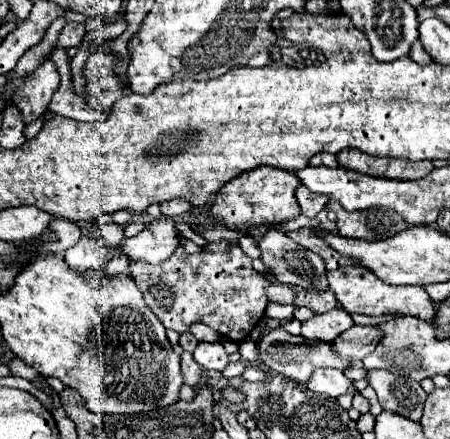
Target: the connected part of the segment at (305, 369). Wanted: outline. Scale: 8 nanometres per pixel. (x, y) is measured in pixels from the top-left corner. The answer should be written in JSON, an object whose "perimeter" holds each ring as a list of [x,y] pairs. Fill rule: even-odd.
{"perimeter":[[[283,328],[269,330],[259,338],[259,360],[273,372],[287,376],[295,382],[307,382],[311,378],[311,372],[315,368],[337,368],[337,370],[347,370],[351,368],[351,360],[343,360],[341,356],[335,356],[333,348],[329,342],[295,342],[291,340],[289,334]]]}

